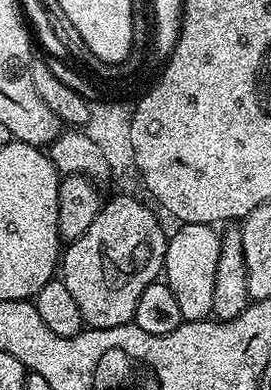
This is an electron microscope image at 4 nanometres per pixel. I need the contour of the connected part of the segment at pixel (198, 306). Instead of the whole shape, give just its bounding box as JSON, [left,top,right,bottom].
[163,222,221,322]

